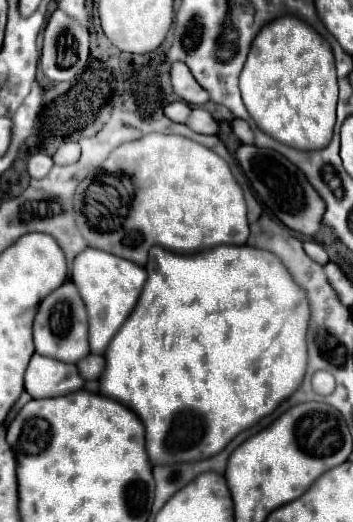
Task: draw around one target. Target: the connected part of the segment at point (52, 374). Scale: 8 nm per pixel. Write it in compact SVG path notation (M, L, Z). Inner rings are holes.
M34 354L24 378L24 388L32 398L52 398L64 396L74 390L80 390L84 380L76 364L66 364L42 354Z

